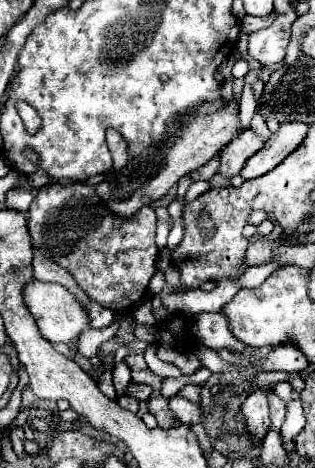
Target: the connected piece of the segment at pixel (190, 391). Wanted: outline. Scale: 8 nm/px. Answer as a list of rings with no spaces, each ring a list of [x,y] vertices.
[[[184,385],[176,395],[184,397],[184,399],[188,399],[192,403],[200,403],[200,391],[202,391],[200,385]]]

